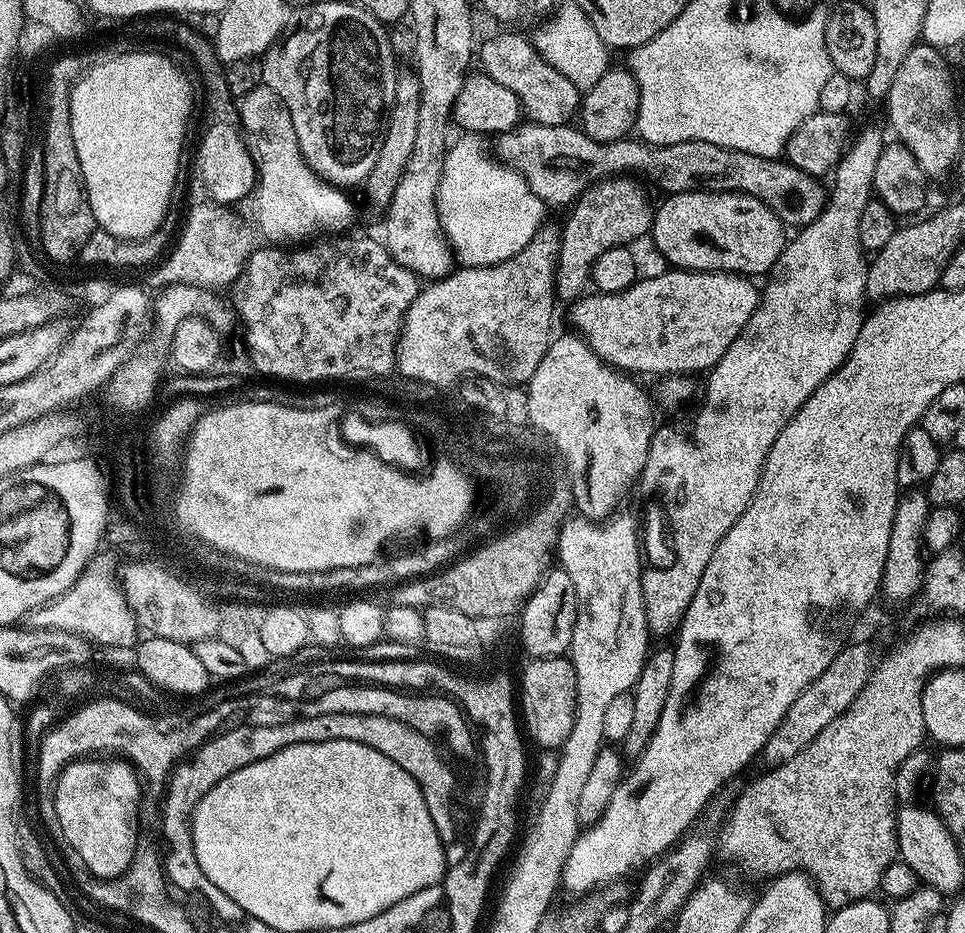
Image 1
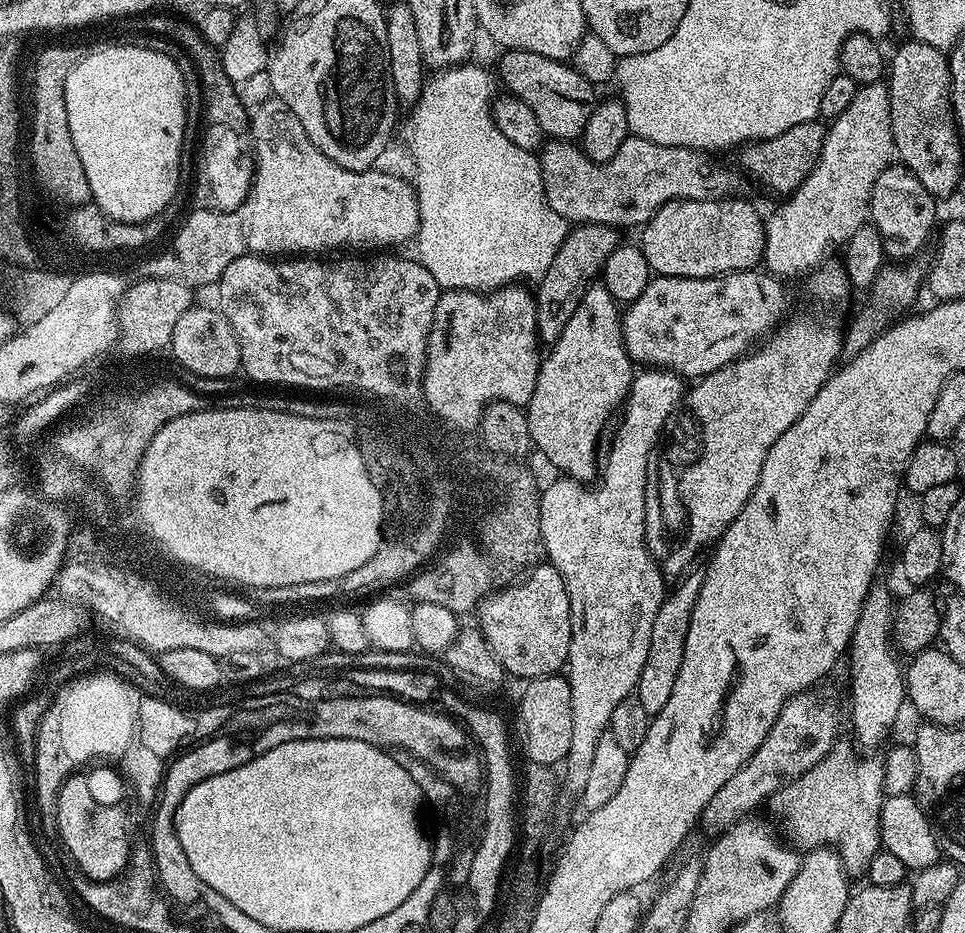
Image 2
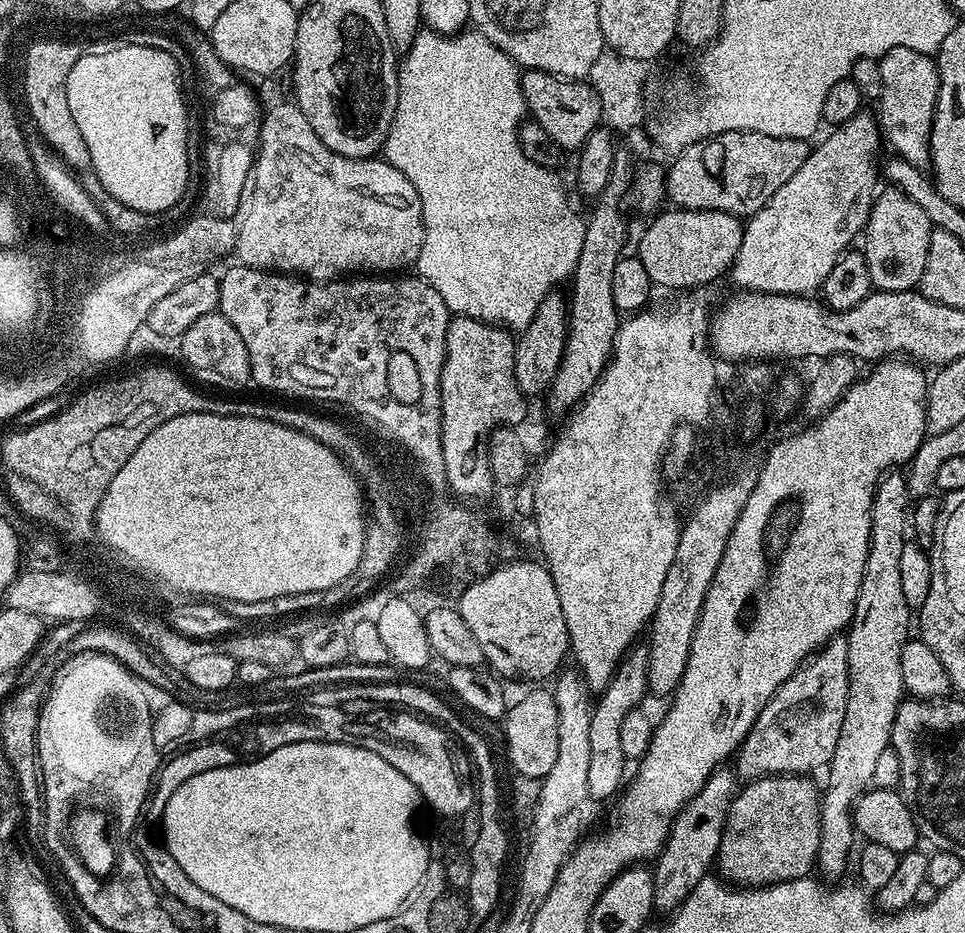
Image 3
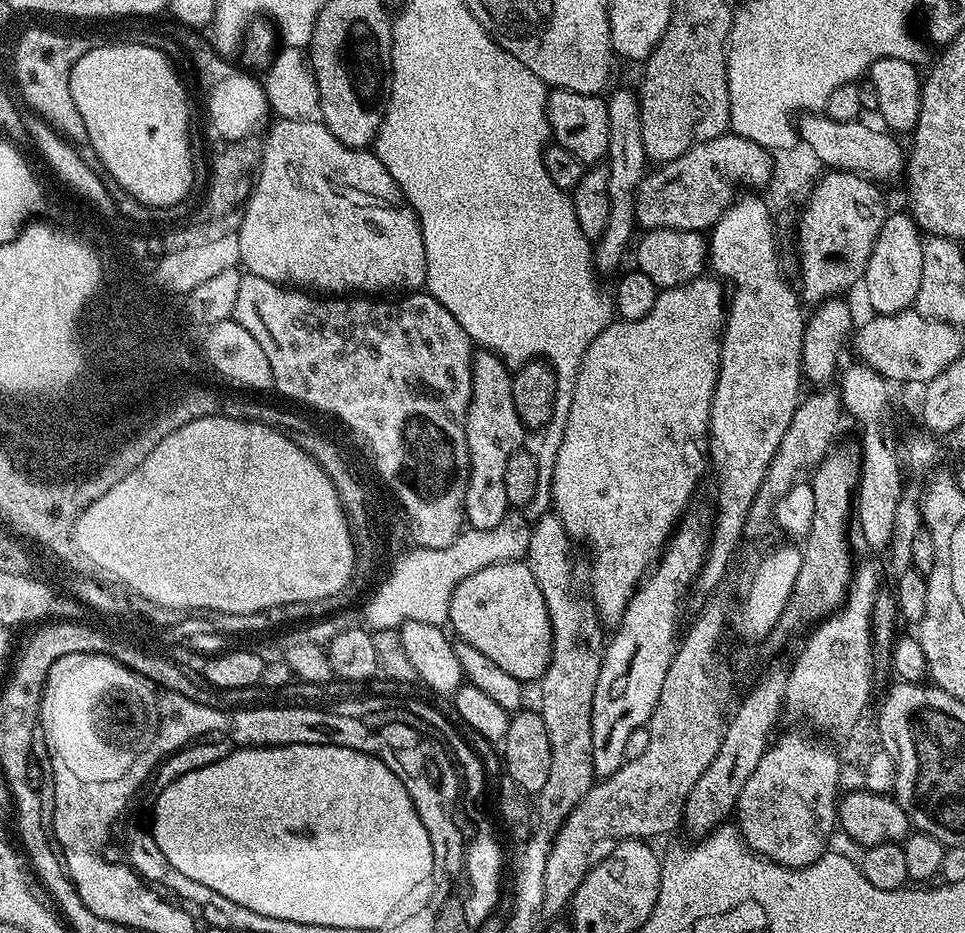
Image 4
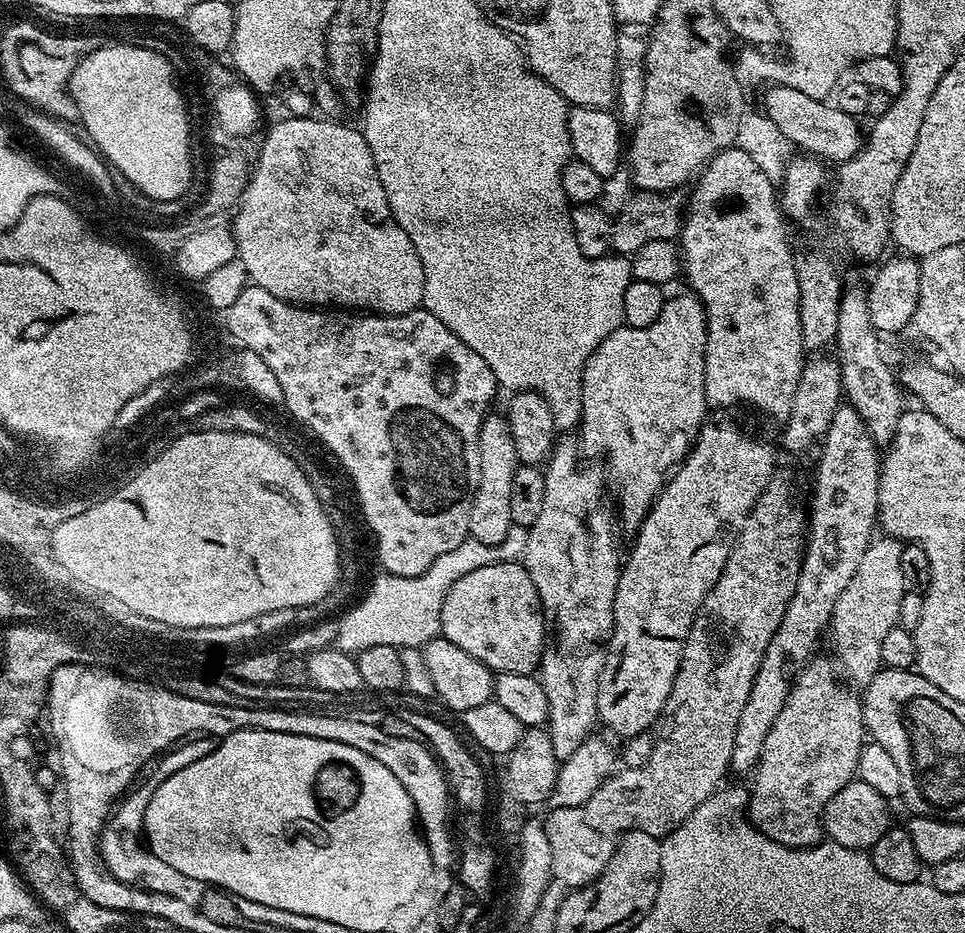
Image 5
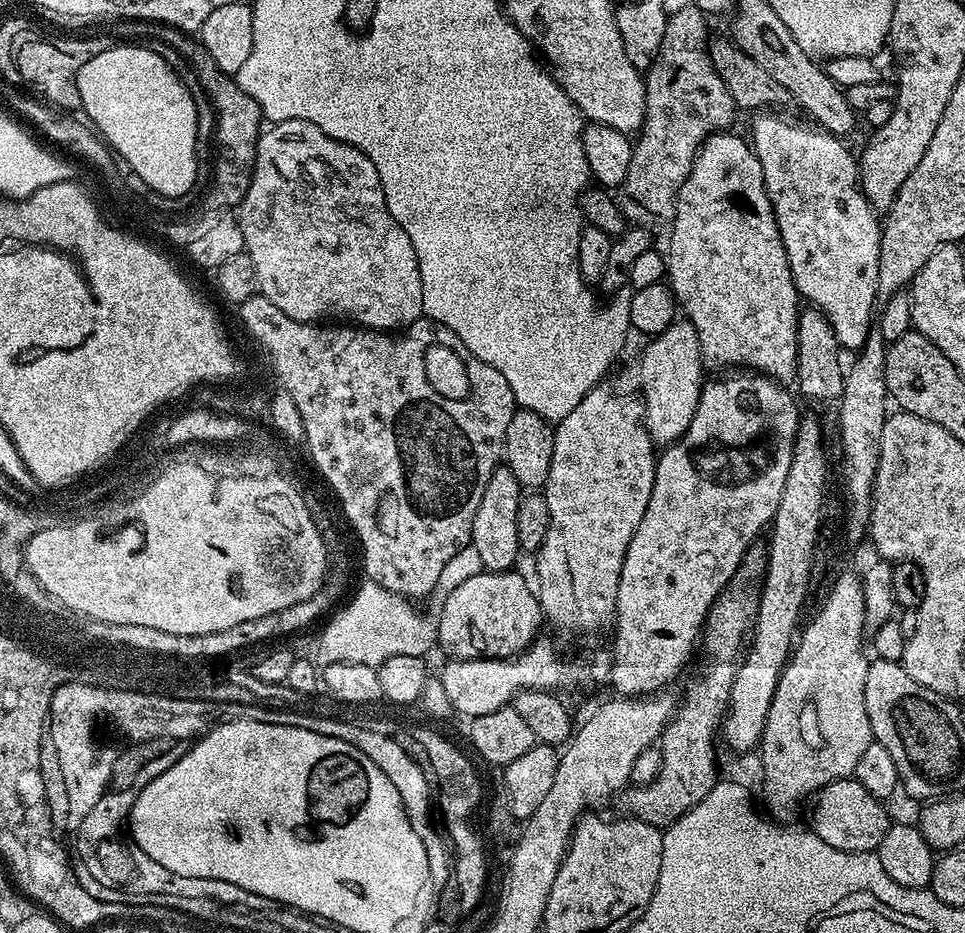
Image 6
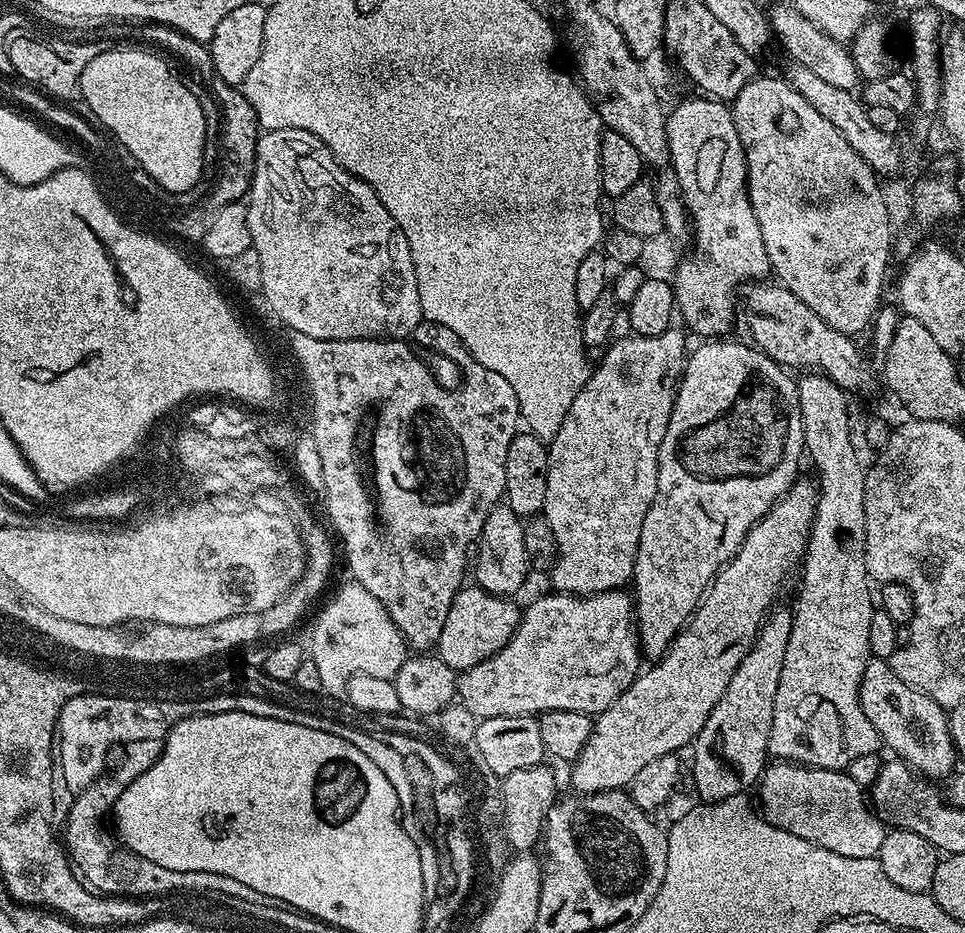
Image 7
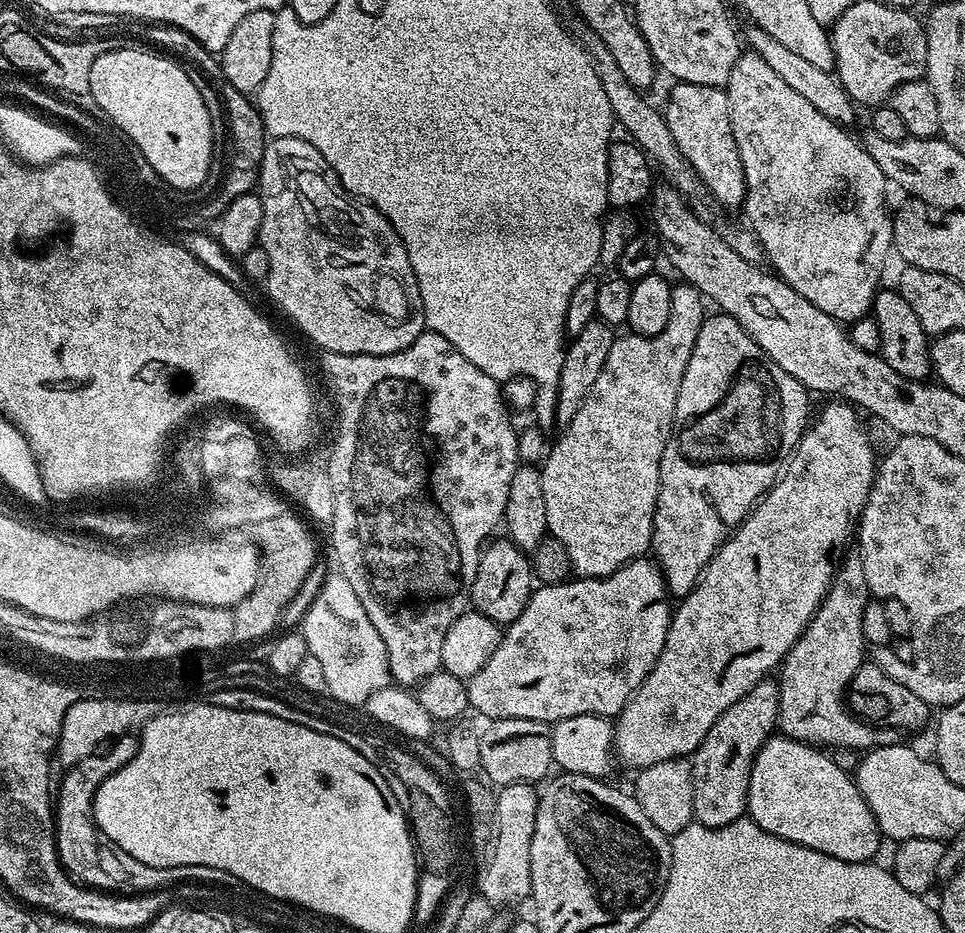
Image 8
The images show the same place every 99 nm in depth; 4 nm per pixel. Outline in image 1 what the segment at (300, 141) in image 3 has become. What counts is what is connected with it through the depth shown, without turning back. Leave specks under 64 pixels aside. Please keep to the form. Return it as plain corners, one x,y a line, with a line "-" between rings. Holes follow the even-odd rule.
263,86
256,87
239,97
238,100
240,127
245,144
248,145
252,161
256,167
256,186
254,201
256,200
256,218
254,224
259,229
261,237
273,245
280,246
284,240
292,242
308,242
319,232
324,234
344,234
348,227
356,220
356,208
347,196
343,187
330,184
323,176
317,174
309,165
298,146
298,134
294,134
294,122
290,122
290,110
274,94
274,90

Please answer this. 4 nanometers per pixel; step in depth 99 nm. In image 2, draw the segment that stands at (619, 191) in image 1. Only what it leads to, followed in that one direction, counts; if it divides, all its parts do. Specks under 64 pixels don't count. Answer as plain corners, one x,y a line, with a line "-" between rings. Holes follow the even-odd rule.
581,224
569,231
558,254
554,254
554,262
550,262
534,288
536,335
541,345
551,346
562,334
562,330
566,330
566,322
570,322
574,310
578,310
582,294
586,294
586,290
601,275
604,259
620,247
620,236
617,229
605,224

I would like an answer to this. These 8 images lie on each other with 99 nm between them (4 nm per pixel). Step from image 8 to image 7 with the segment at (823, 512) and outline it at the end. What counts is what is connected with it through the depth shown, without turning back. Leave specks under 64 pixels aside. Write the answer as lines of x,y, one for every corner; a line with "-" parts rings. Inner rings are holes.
804,478
797,479
790,491
774,505
763,518
746,534
738,554
729,564
725,564
716,574
707,592
704,593
700,605
688,617
687,624
680,629
672,645
659,657
652,669
641,671
636,681
606,710
592,722
592,733
582,750
582,754
571,765
572,784
580,794
589,792
615,792
629,787
638,772
662,755
679,753
679,748
687,749
695,741
696,735
706,726
706,718
710,718
710,710
718,706
722,694
726,694
726,686
734,678
738,666
746,658
748,651
756,645
756,635
764,617
772,611
784,583
788,580
788,572
797,571
803,561
805,549
808,547
808,534
812,520
816,516
816,498
818,488

